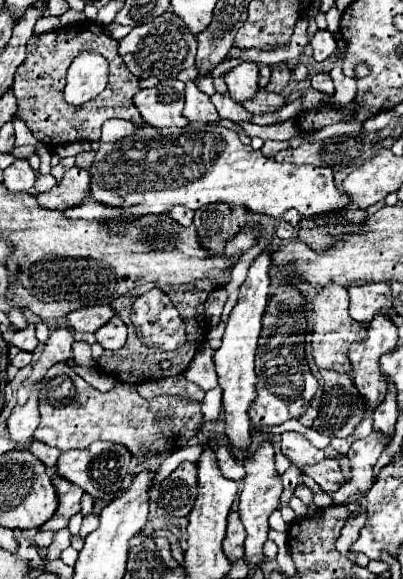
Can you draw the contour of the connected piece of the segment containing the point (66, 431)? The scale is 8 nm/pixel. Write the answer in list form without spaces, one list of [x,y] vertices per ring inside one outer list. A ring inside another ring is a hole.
[[[68,369],[68,373],[58,375],[58,377],[46,377],[40,381],[40,411],[42,411],[42,421],[40,427],[34,433],[36,441],[42,441],[50,447],[64,451],[70,449],[78,449],[78,447],[88,447],[92,441],[114,441],[114,443],[122,443],[124,447],[130,449],[130,453],[138,459],[144,457],[152,457],[164,449],[176,449],[180,445],[184,445],[190,437],[196,435],[196,425],[202,421],[202,413],[200,413],[200,403],[188,403],[182,397],[156,397],[156,399],[142,399],[136,393],[136,385],[132,383],[118,383],[112,391],[100,393],[94,387],[90,387],[80,375],[76,375],[72,369]],[[158,411],[166,411],[172,419],[170,421],[162,421],[156,423],[154,417]]]

